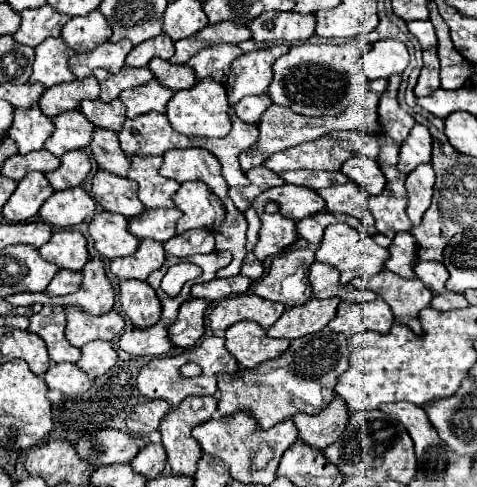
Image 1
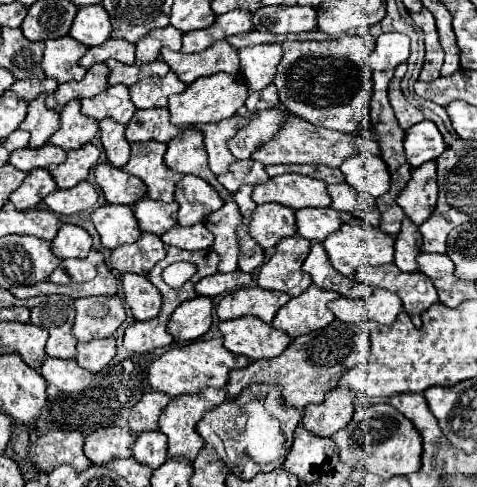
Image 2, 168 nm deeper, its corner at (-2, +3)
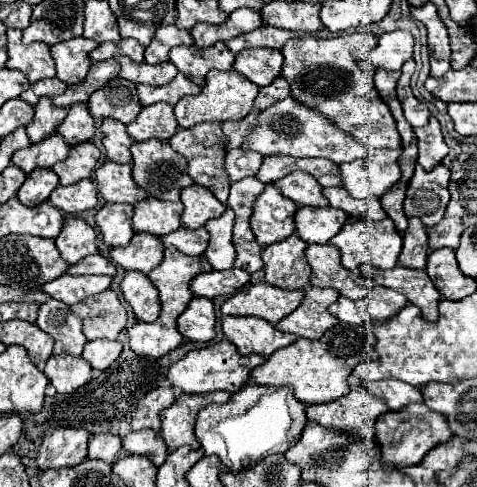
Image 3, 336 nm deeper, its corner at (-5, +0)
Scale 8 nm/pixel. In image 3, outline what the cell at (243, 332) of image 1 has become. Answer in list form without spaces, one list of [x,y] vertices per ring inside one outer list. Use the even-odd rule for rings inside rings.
[[[225,317],[223,333],[241,355],[257,353],[263,357],[269,357],[297,339],[297,335],[281,333],[269,321],[261,321],[259,317]]]

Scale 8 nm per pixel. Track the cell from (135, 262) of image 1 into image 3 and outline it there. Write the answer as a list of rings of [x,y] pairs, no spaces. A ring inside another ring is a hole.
[[[135,233],[129,245],[111,249],[111,259],[123,269],[135,269],[141,273],[149,273],[163,259],[163,249],[165,247],[161,245],[159,237],[149,235],[149,233]]]

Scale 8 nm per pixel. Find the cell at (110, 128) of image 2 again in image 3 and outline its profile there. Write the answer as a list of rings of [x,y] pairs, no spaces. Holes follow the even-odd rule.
[[[103,119],[101,131],[103,131],[103,147],[107,151],[107,157],[115,163],[129,163],[131,161],[129,147],[133,143],[133,137],[129,137],[125,125],[121,125],[121,121]]]

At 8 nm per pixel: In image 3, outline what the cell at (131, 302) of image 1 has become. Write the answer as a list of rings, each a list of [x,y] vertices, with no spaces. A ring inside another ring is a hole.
[[[125,271],[121,291],[139,321],[155,321],[159,317],[159,293],[147,275],[137,271]]]

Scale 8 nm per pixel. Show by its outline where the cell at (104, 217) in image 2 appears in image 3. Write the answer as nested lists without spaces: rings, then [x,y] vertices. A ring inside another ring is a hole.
[[[105,203],[97,215],[95,215],[95,225],[99,227],[103,241],[109,247],[119,247],[127,245],[133,237],[133,227],[131,227],[131,217],[133,217],[133,205],[127,203]]]

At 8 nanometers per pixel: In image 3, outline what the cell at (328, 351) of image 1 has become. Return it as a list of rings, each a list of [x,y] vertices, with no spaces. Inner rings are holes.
[[[337,323],[321,339],[297,339],[293,345],[277,349],[263,365],[251,371],[251,379],[257,385],[291,387],[295,397],[307,405],[327,403],[349,393],[347,379],[361,361],[375,357],[375,341],[377,337],[367,325]]]

